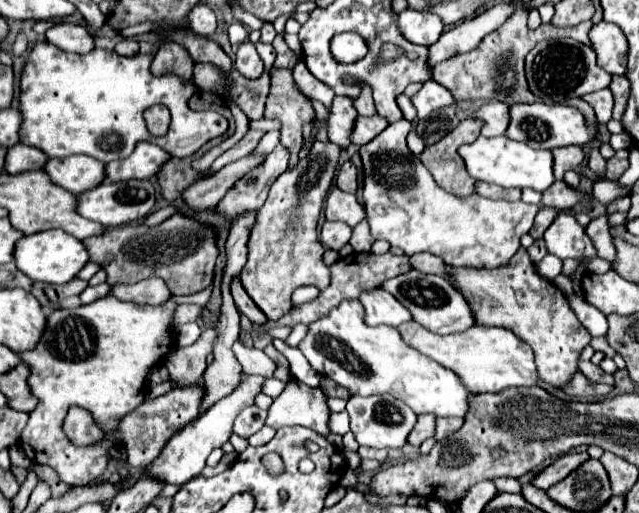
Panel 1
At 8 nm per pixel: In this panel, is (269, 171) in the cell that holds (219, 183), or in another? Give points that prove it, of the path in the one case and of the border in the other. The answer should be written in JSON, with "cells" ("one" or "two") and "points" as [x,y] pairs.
{"cells":"two","points":[[216,208],[219,201],[229,192],[229,189],[232,189],[237,181],[240,181],[255,167],[262,165],[265,162],[266,156]]}

